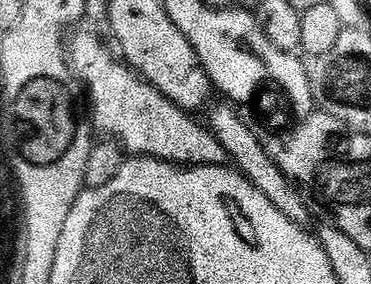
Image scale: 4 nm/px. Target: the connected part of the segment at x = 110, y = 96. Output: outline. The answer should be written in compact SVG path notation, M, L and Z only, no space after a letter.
M73 33L65 49L69 68L82 84L83 81L87 84L91 113L95 116L93 125L100 134L108 133L112 142L118 143L126 152L128 149L131 155L191 165L228 164L225 147L221 147L206 124L198 125L190 112L175 106L128 64L118 56L115 58L93 34Z

